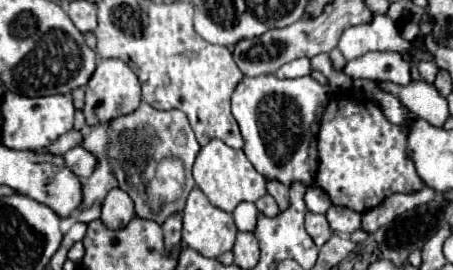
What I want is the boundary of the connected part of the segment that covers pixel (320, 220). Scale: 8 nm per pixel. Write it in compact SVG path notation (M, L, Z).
M313 212L305 214L305 230L317 246L323 246L333 234L333 230L329 228L327 218L323 214L313 214Z

